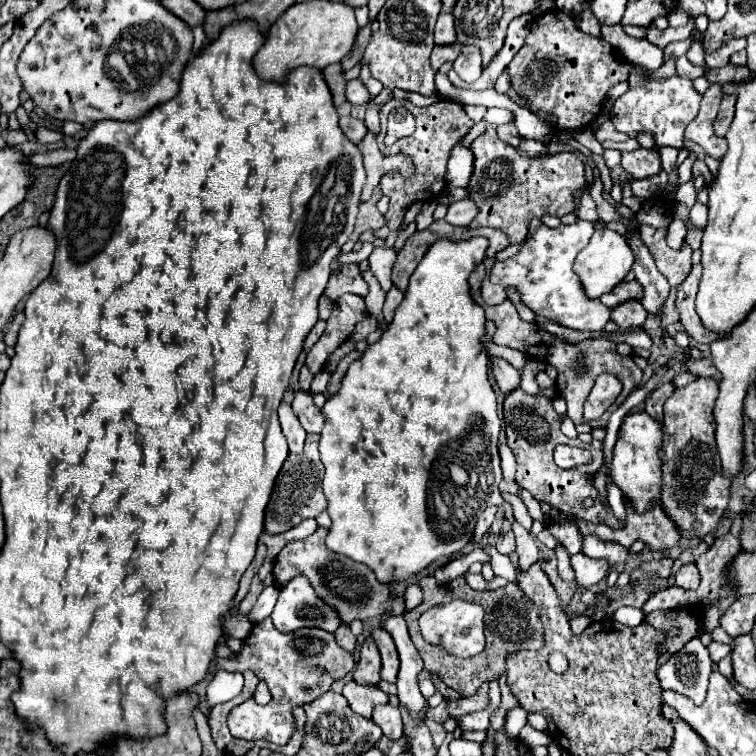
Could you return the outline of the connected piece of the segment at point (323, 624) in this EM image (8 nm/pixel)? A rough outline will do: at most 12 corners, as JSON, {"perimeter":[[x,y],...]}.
{"perimeter":[[305,576],[279,590],[277,630],[303,626],[335,632],[339,614]]}

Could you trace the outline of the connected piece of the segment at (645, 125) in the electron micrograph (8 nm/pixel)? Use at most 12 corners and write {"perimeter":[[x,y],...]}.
{"perimeter":[[643,66],[613,104],[611,122],[657,148],[683,148],[701,94],[681,76],[651,78]]}

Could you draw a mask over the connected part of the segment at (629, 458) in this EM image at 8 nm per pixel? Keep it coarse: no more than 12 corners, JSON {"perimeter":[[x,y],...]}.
{"perimeter":[[623,418],[613,482],[637,512],[661,504],[663,428]]}

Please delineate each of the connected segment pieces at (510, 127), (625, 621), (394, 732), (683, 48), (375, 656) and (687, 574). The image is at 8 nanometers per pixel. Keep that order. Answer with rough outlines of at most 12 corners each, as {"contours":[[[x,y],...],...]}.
{"contours":[[[515,122],[499,126],[497,136],[505,144],[517,146],[521,136]],[[621,607],[612,618],[635,627],[644,622],[641,609]],[[377,706],[373,720],[389,740],[403,736],[399,708]],[[693,38],[671,42],[665,46],[665,56],[679,58],[687,54]],[[371,638],[361,646],[353,680],[377,686],[381,656]],[[685,564],[675,574],[675,586],[695,590],[699,586],[699,570]]]}

